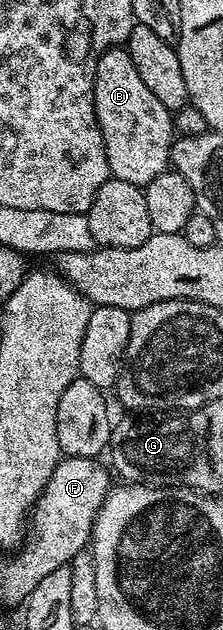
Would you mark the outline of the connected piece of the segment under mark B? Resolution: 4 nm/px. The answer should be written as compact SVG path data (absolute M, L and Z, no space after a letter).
M125 47L107 49L96 63L94 110L98 116L110 171L117 180L144 187L149 181L156 179L156 175L167 172L170 165L170 146L176 140L174 118L171 110L166 109L164 103L160 103L160 99L156 99L156 95L152 95L152 91L148 91L147 85L141 81L136 63L132 63L130 52Z

